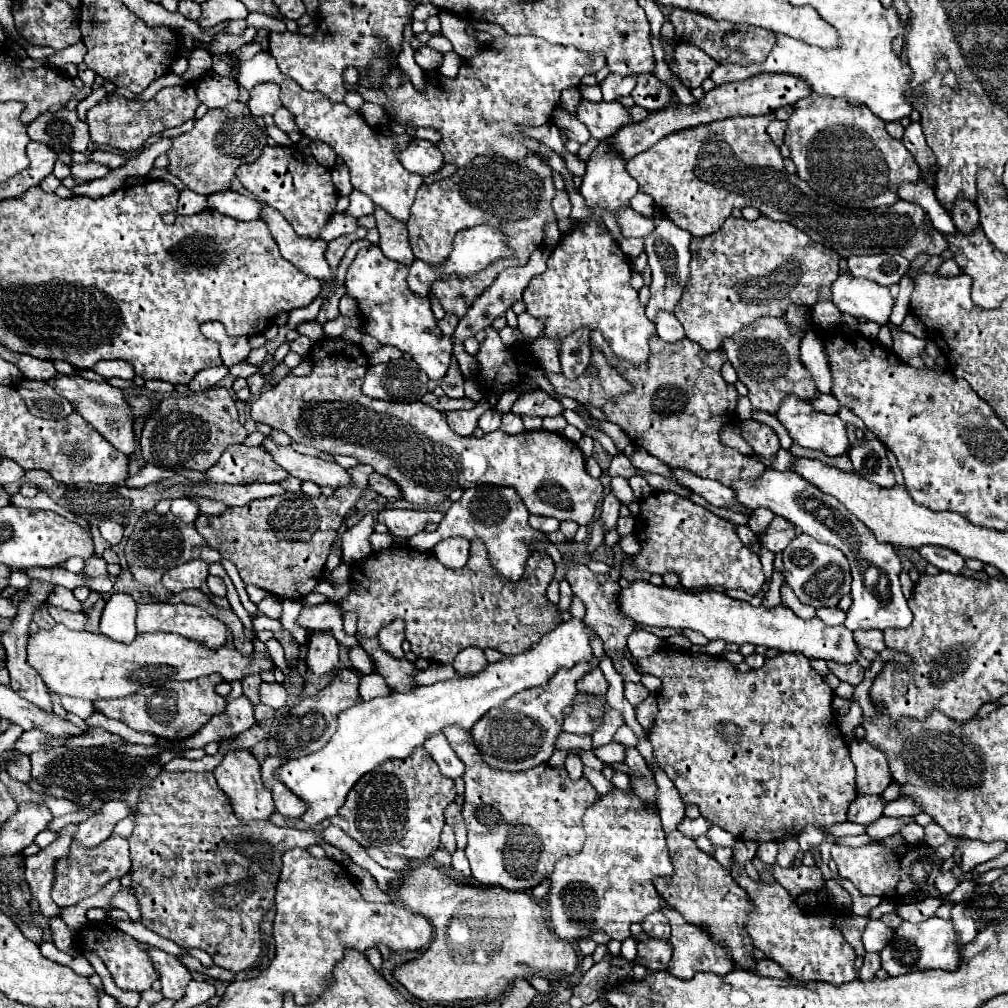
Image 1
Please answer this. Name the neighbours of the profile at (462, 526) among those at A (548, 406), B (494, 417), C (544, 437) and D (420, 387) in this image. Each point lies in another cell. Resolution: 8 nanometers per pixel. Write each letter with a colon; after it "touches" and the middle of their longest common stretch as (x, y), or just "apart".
A: apart
B: apart
C: touches (504, 486)
D: apart

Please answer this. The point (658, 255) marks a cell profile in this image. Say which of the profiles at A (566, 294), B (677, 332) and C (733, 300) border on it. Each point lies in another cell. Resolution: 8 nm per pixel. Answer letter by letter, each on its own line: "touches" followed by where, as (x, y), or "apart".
A: touches (646, 315)
B: touches (662, 310)
C: touches (688, 275)

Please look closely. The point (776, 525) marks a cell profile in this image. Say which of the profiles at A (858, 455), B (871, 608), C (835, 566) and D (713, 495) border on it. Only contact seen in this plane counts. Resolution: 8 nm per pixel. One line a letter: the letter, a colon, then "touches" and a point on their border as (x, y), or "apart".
A: apart
B: touches (788, 521)
C: touches (790, 542)
D: apart

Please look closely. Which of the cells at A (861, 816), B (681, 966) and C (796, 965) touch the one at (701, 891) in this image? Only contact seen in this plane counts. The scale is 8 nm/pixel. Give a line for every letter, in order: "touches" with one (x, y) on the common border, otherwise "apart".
A: apart
B: touches (706, 929)
C: touches (748, 912)

